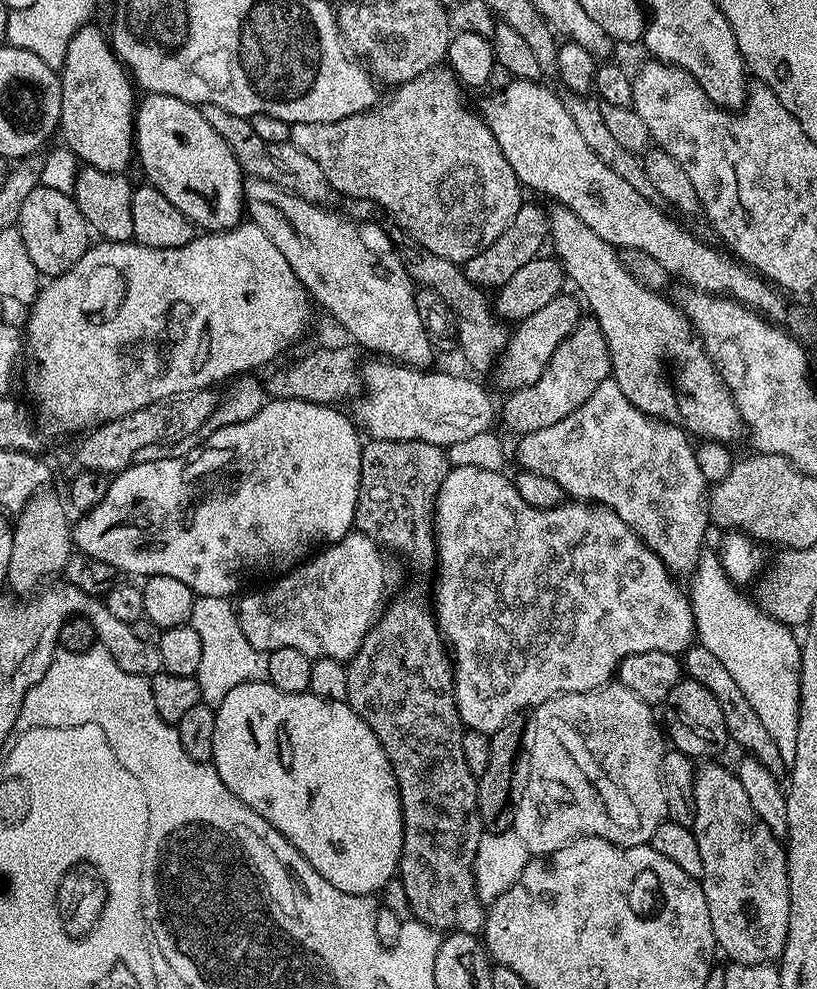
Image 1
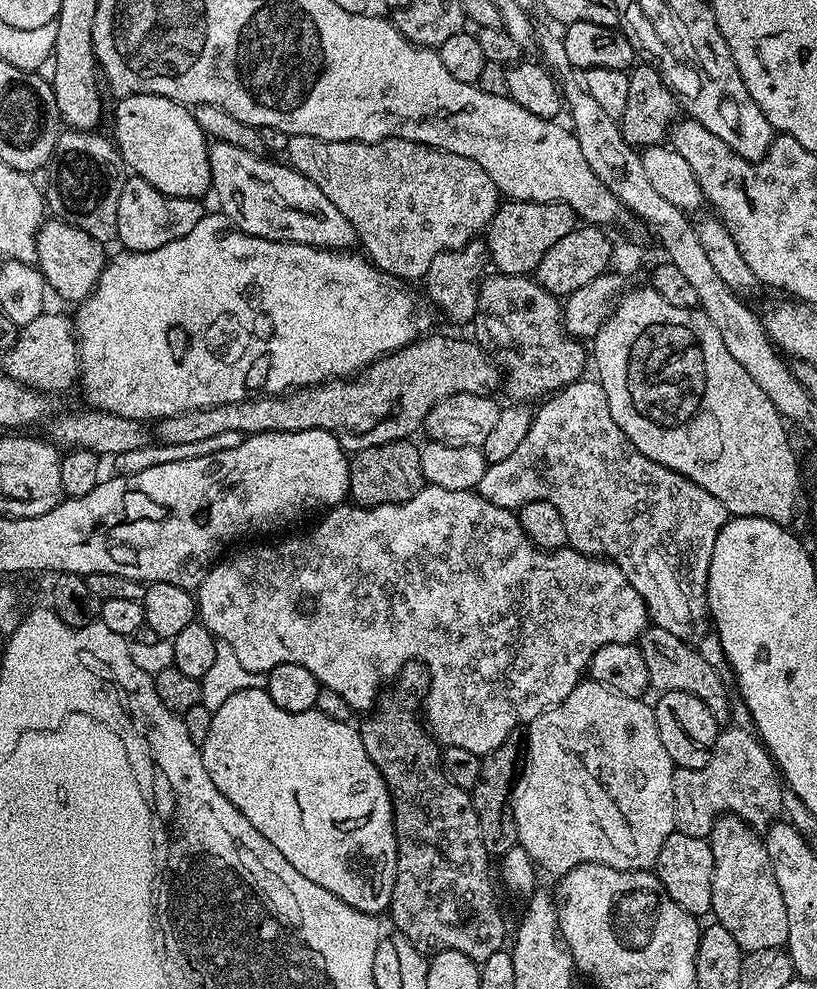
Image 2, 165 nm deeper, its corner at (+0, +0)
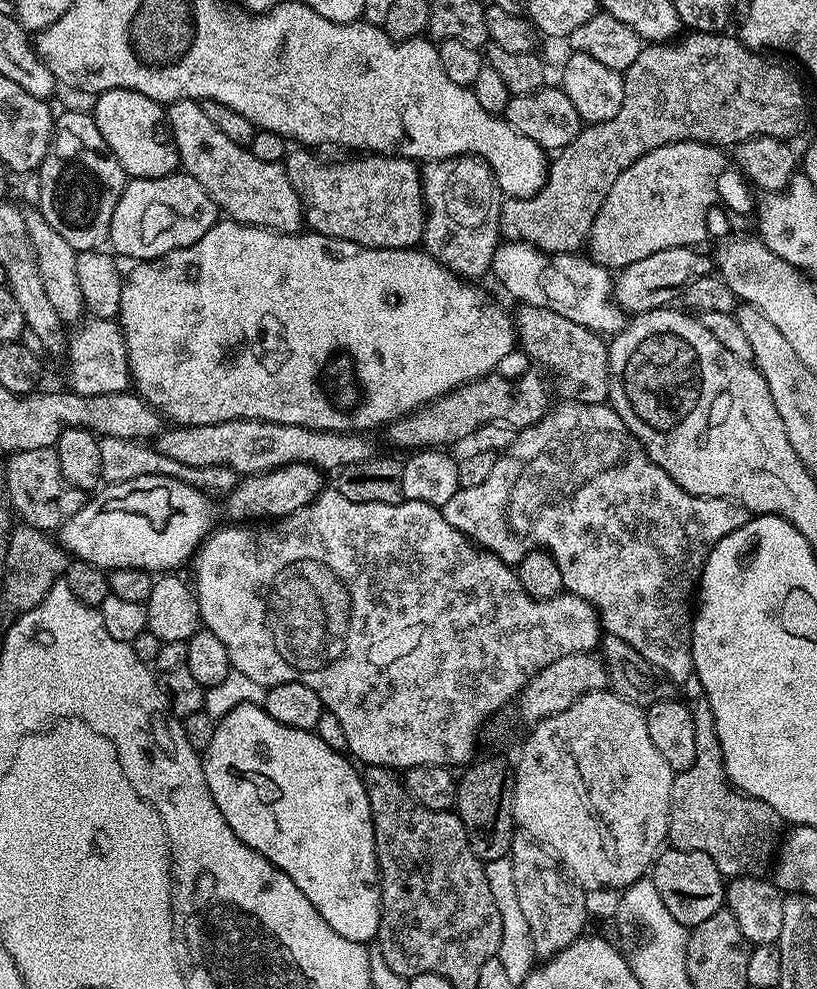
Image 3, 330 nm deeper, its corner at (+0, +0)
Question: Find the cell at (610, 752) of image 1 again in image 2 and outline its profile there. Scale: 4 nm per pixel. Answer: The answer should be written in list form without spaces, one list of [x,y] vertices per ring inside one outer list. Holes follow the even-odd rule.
[[[588,678],[583,682],[576,685],[576,688],[569,696],[561,702],[561,704],[555,704],[553,708],[548,708],[540,715],[537,720],[532,721],[527,725],[526,732],[528,732],[528,740],[526,736],[526,751],[522,756],[522,767],[519,769],[516,777],[516,783],[513,787],[510,797],[510,820],[516,829],[516,839],[519,847],[526,850],[526,854],[530,854],[530,858],[536,863],[537,869],[543,870],[544,868],[548,872],[556,872],[555,874],[563,874],[570,871],[572,868],[578,867],[580,864],[605,864],[611,868],[620,868],[624,872],[631,872],[633,870],[648,870],[655,865],[658,854],[662,850],[662,842],[666,842],[666,838],[674,831],[677,831],[676,815],[674,814],[674,778],[672,773],[674,771],[674,765],[670,754],[666,754],[666,746],[662,746],[662,737],[658,735],[658,722],[656,721],[656,710],[651,703],[647,704],[647,699],[639,696],[627,696],[621,692],[614,691],[613,688],[607,688],[604,684],[598,683],[597,680]]]

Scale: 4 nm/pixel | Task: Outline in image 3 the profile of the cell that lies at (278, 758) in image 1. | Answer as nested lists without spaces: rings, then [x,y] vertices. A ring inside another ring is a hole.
[[[258,704],[235,706],[225,716],[217,719],[214,738],[210,738],[210,746],[207,752],[203,753],[202,763],[206,774],[206,786],[210,786],[210,794],[218,806],[218,810],[222,810],[222,818],[226,818],[230,830],[234,830],[234,834],[238,834],[242,843],[265,856],[274,866],[281,868],[296,883],[298,890],[302,890],[302,894],[306,894],[306,898],[310,898],[310,902],[318,910],[318,914],[322,914],[322,918],[326,918],[330,930],[334,930],[350,942],[358,942],[362,945],[375,941],[380,925],[380,868],[376,865],[376,839],[374,838],[370,798],[366,798],[364,778],[358,771],[357,765],[344,752],[336,752],[330,746],[326,746],[326,742],[322,742],[322,738],[317,736],[315,731],[307,732],[290,726],[282,726],[282,722],[274,722],[274,718],[270,718],[270,714]]]

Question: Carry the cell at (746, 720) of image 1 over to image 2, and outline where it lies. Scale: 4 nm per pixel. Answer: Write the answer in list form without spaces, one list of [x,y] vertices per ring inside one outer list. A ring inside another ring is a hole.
[[[655,626],[649,627],[644,635],[640,637],[638,647],[640,653],[646,658],[648,683],[653,689],[657,688],[657,693],[689,692],[698,698],[702,698],[706,702],[706,706],[710,706],[710,710],[716,720],[727,721],[727,716],[732,712],[732,700],[728,697],[728,688],[724,685],[724,680],[720,677],[721,673],[718,669],[710,666],[710,662],[706,662],[706,658],[702,658],[699,647],[693,646],[689,641],[682,638],[674,638],[674,634]]]

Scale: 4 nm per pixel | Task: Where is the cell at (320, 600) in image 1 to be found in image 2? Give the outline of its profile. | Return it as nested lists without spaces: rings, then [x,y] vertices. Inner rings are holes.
[[[425,483],[418,494],[414,494],[406,501],[394,504],[378,504],[371,508],[361,508],[345,502],[337,507],[327,509],[319,519],[320,518],[320,525],[318,525],[313,532],[306,533],[305,536],[292,536],[289,540],[282,541],[281,544],[264,544],[261,548],[248,548],[245,552],[238,553],[233,560],[226,561],[224,565],[220,562],[213,564],[204,581],[201,582],[199,588],[195,589],[194,592],[199,623],[205,624],[206,627],[210,629],[213,636],[216,637],[217,641],[229,643],[231,650],[233,650],[233,656],[238,658],[238,662],[240,662],[241,666],[245,667],[246,670],[267,674],[271,668],[278,666],[282,662],[298,662],[298,666],[306,666],[306,670],[310,670],[310,674],[314,674],[314,678],[318,678],[318,682],[321,686],[334,690],[336,694],[342,694],[342,698],[346,698],[346,702],[351,706],[353,713],[356,714],[360,714],[360,712],[364,711],[364,713],[367,713],[369,709],[373,707],[372,699],[375,698],[376,691],[380,688],[380,679],[390,679],[389,681],[391,681],[393,678],[399,677],[401,669],[404,668],[404,665],[407,664],[409,660],[418,660],[428,667],[430,670],[430,678],[432,679],[432,684],[426,693],[426,701],[428,700],[428,720],[426,716],[426,724],[433,737],[435,737],[441,745],[462,746],[462,750],[470,750],[473,754],[481,758],[493,752],[498,746],[502,746],[502,742],[506,742],[506,738],[517,731],[516,727],[518,727],[519,724],[521,724],[521,726],[527,726],[531,724],[532,721],[537,720],[548,708],[553,708],[555,704],[561,704],[561,702],[575,690],[576,685],[581,683],[582,677],[588,671],[588,663],[591,662],[592,655],[602,646],[606,646],[607,644],[630,644],[639,641],[650,624],[647,604],[645,604],[644,600],[638,594],[638,590],[634,590],[634,586],[628,583],[628,579],[624,577],[622,570],[617,564],[612,563],[612,561],[607,558],[590,556],[587,552],[578,552],[571,546],[549,550],[537,544],[532,537],[524,533],[520,525],[519,515],[517,515],[513,509],[494,506],[494,502],[490,502],[476,490],[470,492],[466,490],[446,490],[442,486],[434,486],[433,484]]]

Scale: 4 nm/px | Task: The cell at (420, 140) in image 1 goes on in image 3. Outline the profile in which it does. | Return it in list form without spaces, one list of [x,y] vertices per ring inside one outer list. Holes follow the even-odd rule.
[[[304,146],[295,150],[282,163],[304,207],[304,224],[311,231],[367,248],[415,248],[423,241],[426,213],[417,161],[364,154],[361,160],[345,164],[316,164],[315,151]]]

